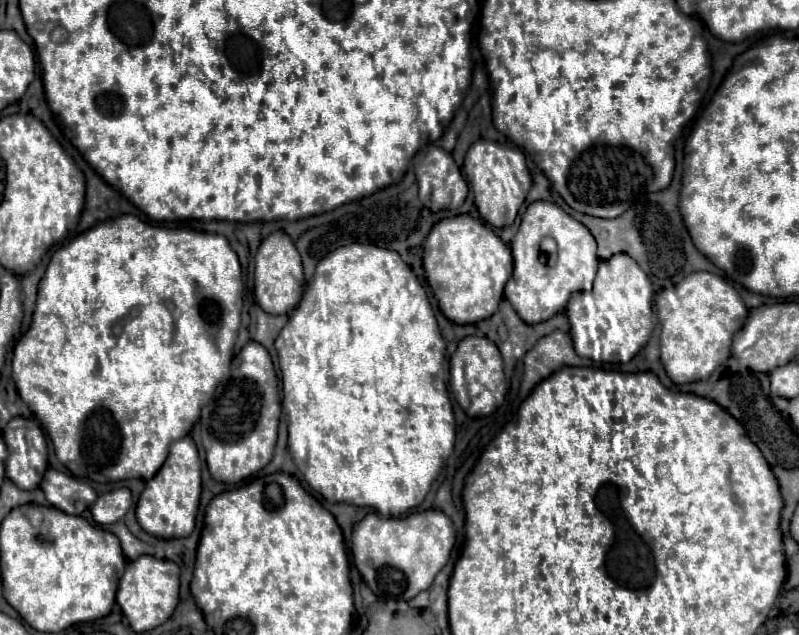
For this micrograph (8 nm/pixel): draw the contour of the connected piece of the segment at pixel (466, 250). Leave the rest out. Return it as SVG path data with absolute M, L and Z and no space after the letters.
M456 215L450 219L438 221L430 235L424 241L424 271L430 289L434 291L434 297L438 299L438 307L442 313L452 321L460 325L478 323L488 317L492 317L498 311L498 305L504 295L504 285L512 275L512 251L502 239L494 233L490 225L484 225L482 221L476 221L470 215Z

